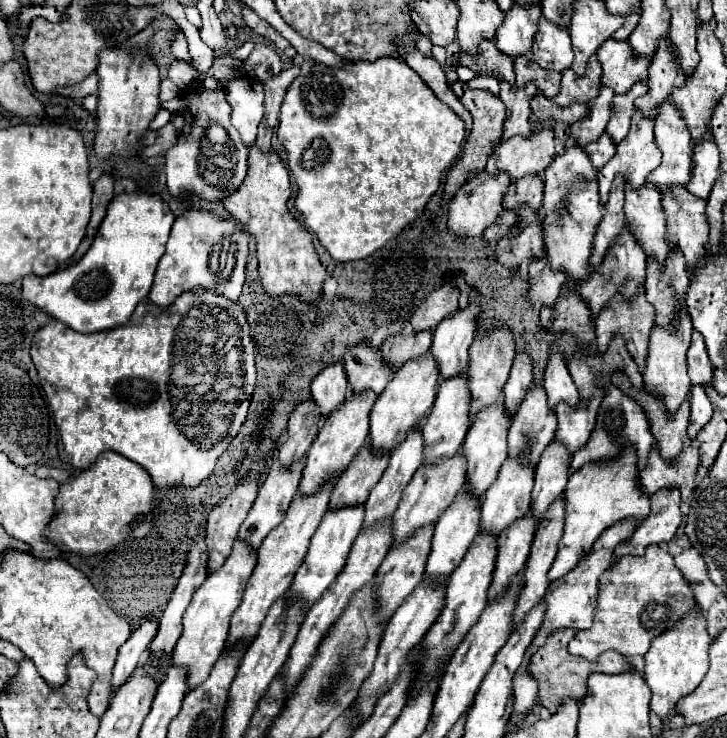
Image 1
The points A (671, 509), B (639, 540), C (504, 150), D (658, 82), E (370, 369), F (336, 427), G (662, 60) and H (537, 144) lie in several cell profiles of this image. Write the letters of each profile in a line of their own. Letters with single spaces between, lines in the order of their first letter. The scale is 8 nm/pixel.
A B
C H
D G
E
F

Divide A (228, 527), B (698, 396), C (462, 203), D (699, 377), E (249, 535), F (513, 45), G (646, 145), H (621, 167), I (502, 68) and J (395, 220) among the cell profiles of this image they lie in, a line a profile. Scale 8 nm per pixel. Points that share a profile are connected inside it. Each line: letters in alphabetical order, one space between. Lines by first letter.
A
B
C
D
E
F
G H
I
J

